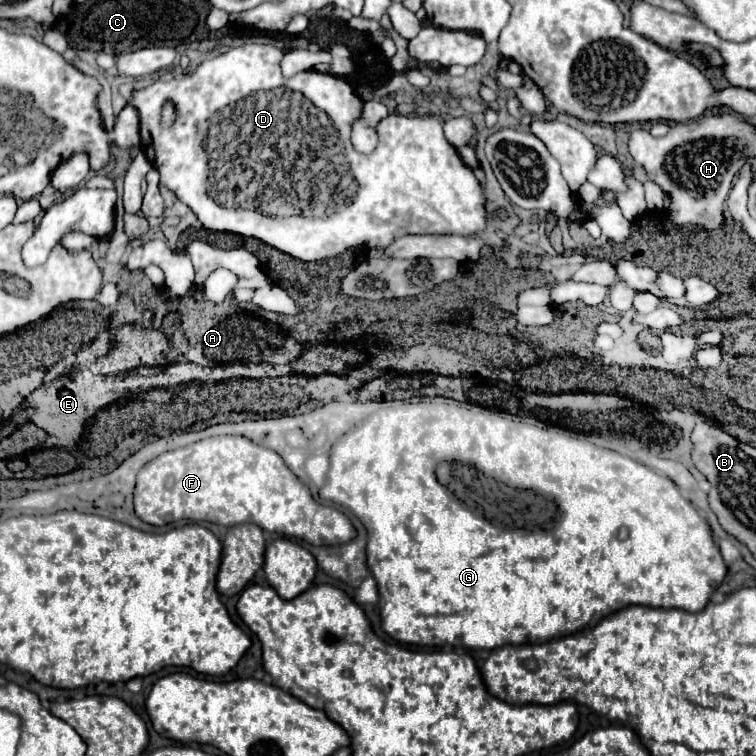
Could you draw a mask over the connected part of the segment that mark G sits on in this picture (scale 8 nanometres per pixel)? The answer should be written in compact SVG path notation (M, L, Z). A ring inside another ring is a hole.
M455 402L399 404L395 408L383 408L371 414L361 426L357 426L355 430L351 430L339 442L333 444L327 482L319 490L319 496L335 504L347 506L365 524L369 532L367 564L379 586L379 610L381 610L383 630L397 642L407 642L417 646L451 644L451 646L493 650L505 644L513 644L513 646L545 644L547 640L569 636L581 632L583 628L595 628L595 624L599 624L603 616L609 616L611 612L619 612L619 608L627 608L631 604L701 612L709 604L717 586L727 576L727 566L717 542L711 536L709 522L697 512L697 508L687 498L681 496L677 484L671 478L647 468L645 464L633 458L627 458L607 448L599 448L591 442L575 440L571 436L559 436L559 432L551 432L547 428L535 428L531 424L499 416L499 412L491 412L483 408L479 412L473 412ZM443 462L451 464L449 468L451 480L445 484L439 480L437 474L437 466ZM529 492L533 494L533 500L521 502L519 496L529 496Z

